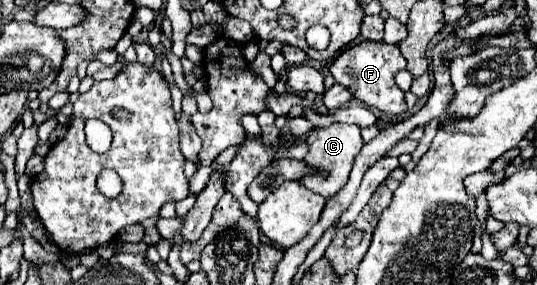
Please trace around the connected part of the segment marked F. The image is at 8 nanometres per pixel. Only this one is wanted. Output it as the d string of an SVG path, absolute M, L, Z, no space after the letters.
M361 42L361 44L355 44L347 50L343 50L339 54L339 58L331 64L331 74L333 78L347 86L349 90L355 90L355 100L359 102L365 102L373 108L377 108L379 112L387 114L387 116L397 116L397 114L403 114L407 110L407 104L405 104L405 98L403 98L403 90L397 88L393 76L397 70L403 70L405 68L405 58L403 54L399 52L399 46L393 46L393 44L385 44L385 42Z

